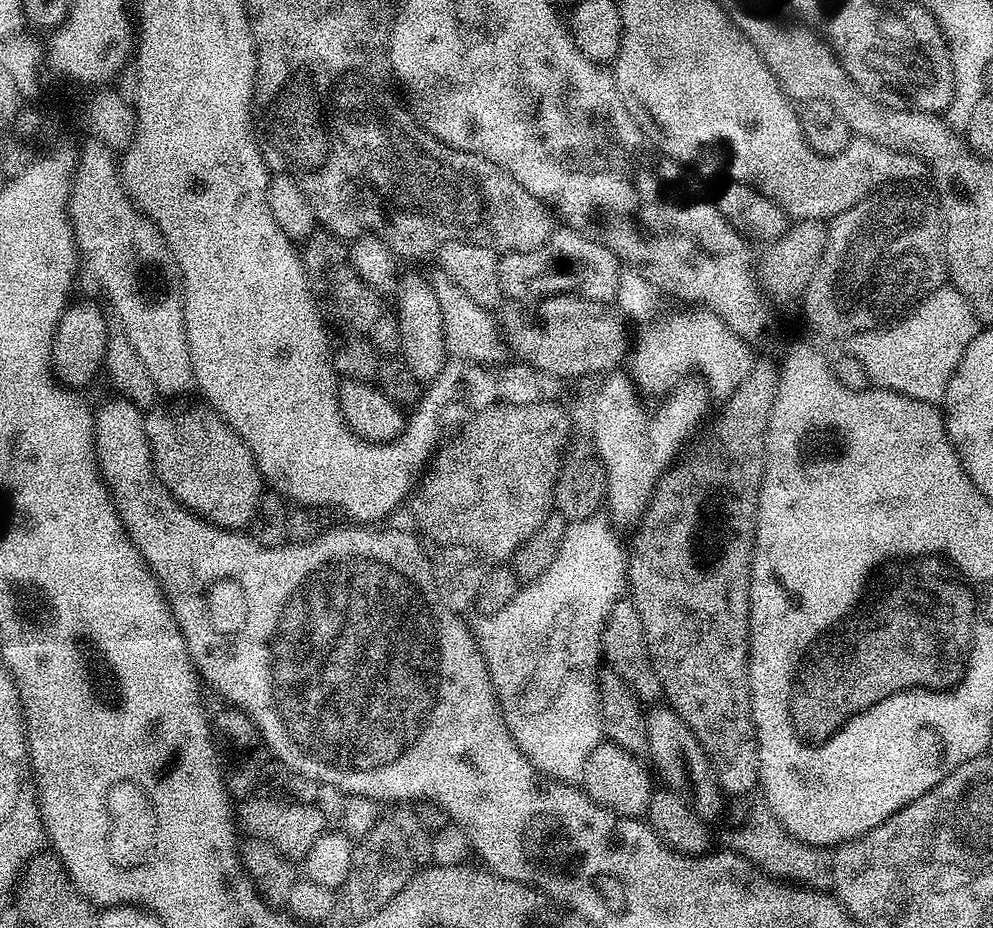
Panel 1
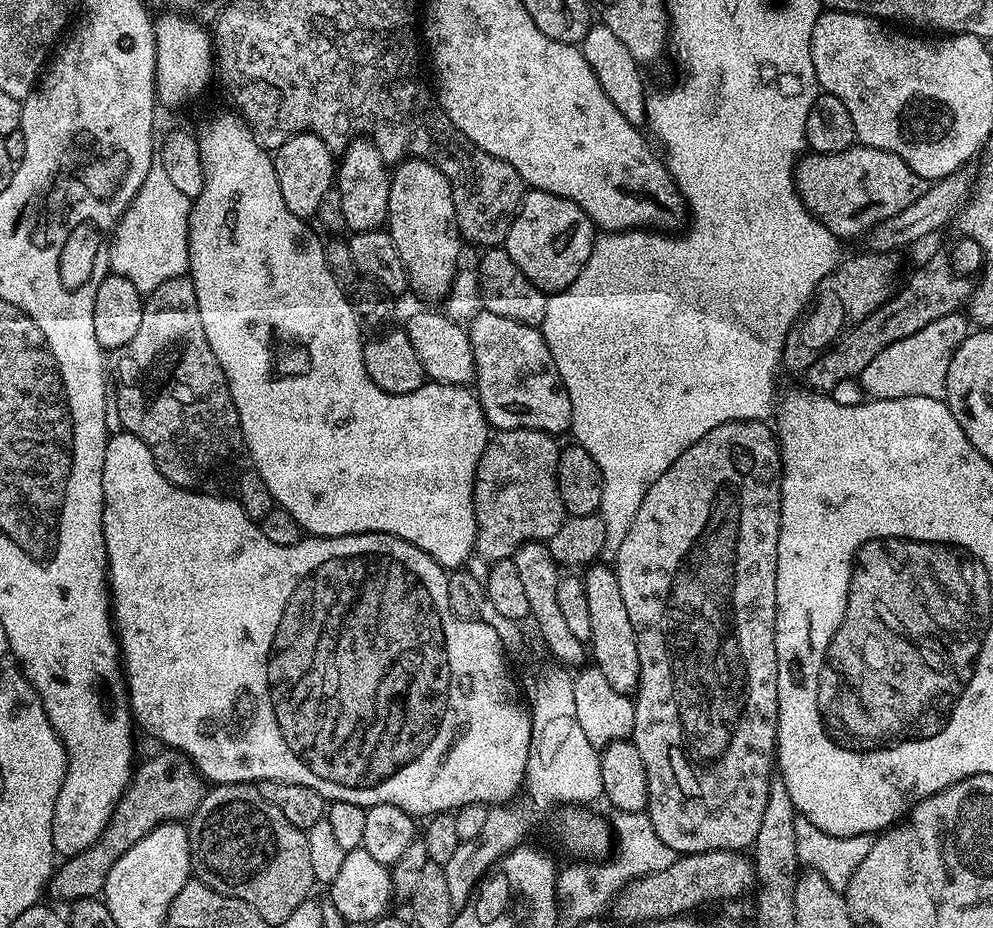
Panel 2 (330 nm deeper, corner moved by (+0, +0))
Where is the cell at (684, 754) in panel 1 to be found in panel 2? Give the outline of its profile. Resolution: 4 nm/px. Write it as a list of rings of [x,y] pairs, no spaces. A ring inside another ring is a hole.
[[[600,562],[593,563],[582,576],[586,604],[590,610],[590,656],[595,667],[606,674],[606,680],[615,689],[625,694],[635,693],[640,686],[640,663],[638,646],[634,638],[634,626],[630,626],[630,614],[626,614],[626,602],[622,602],[622,590],[618,590],[618,578],[611,567],[604,567]]]

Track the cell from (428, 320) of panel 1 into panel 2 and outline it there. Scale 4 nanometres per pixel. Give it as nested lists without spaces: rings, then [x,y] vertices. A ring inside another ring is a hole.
[[[408,158],[395,165],[386,231],[394,238],[394,246],[398,246],[398,254],[408,271],[411,291],[416,291],[424,300],[443,301],[462,264],[462,237],[456,227],[452,187],[435,164],[429,160]]]

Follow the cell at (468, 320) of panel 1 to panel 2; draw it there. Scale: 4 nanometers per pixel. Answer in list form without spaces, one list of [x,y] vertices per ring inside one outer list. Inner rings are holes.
[[[482,310],[470,321],[466,331],[476,367],[474,392],[493,429],[537,428],[553,434],[571,429],[570,394],[539,328]]]

